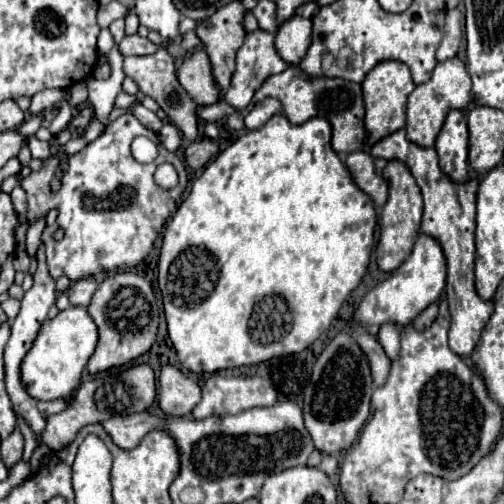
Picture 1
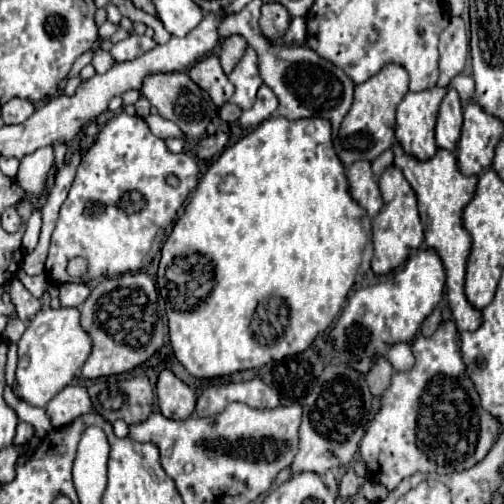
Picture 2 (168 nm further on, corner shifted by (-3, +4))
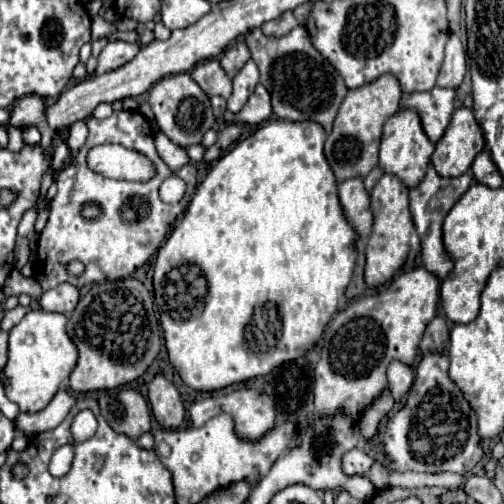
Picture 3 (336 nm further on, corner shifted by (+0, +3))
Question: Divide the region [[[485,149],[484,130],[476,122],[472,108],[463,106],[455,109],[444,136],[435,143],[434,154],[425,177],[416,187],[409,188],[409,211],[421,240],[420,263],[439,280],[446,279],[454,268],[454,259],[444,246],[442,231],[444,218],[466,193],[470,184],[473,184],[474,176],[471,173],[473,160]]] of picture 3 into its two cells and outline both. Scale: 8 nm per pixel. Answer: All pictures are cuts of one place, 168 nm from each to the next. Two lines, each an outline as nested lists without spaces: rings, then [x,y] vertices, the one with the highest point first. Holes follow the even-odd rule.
[[[472,108],[454,110],[442,139],[435,143],[431,163],[441,177],[454,178],[471,173],[476,156],[486,149],[484,130],[476,122]]]
[[[430,163],[421,183],[416,187],[409,188],[409,211],[421,240],[419,254],[422,253],[422,261],[420,263],[426,270],[436,275],[439,280],[446,279],[454,268],[454,259],[444,246],[442,231],[444,218],[473,182],[474,176],[472,173],[466,173],[454,178],[441,177],[436,172],[434,164]]]

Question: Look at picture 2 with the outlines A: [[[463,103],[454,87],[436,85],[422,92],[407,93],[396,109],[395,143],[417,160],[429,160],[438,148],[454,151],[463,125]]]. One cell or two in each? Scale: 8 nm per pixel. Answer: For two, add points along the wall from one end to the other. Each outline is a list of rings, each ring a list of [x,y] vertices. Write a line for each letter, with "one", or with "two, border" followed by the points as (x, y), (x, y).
A: two, border (448, 88), (438, 105), (435, 119), (434, 139), (438, 147)

